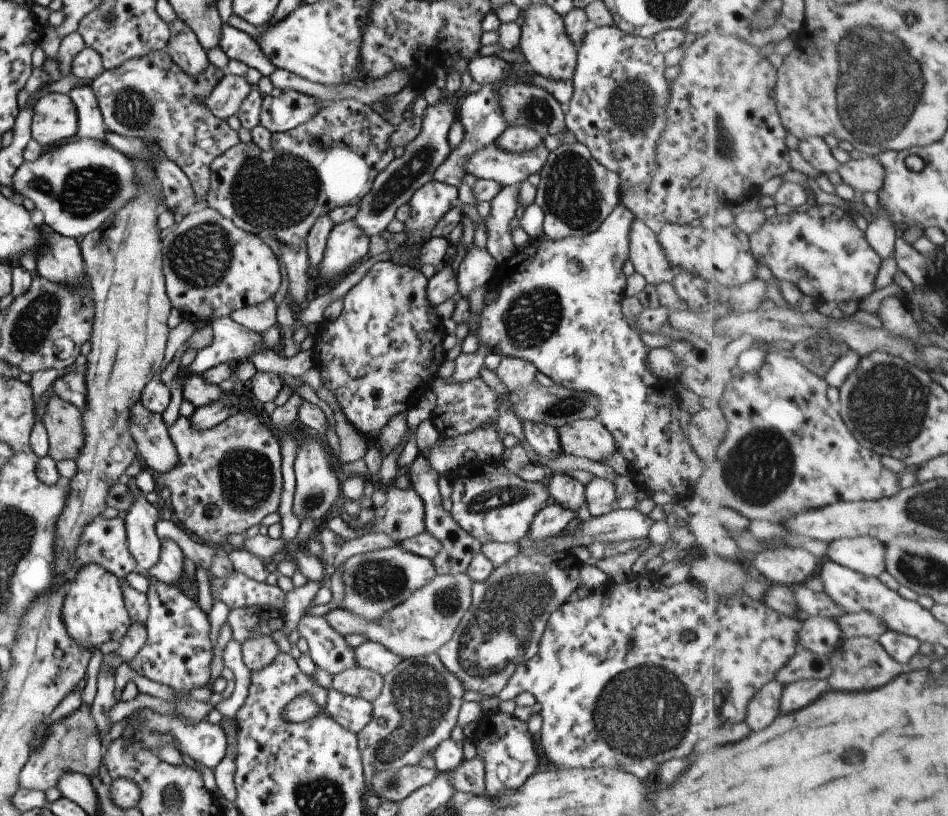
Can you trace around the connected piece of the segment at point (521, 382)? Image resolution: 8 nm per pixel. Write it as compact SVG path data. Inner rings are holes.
M504 357L495 371L496 376L508 389L528 387L535 379L536 366L519 357Z

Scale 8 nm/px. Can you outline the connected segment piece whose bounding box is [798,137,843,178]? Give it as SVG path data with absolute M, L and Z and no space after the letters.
M807 137L800 139L798 149L804 159L810 163L820 173L830 173L835 178L843 164L832 154L832 148L823 137Z

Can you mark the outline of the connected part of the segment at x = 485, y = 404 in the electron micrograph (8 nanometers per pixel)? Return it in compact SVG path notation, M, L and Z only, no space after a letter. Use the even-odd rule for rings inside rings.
M480 377L465 382L465 384L448 385L437 381L434 392L438 396L438 401L429 420L432 421L441 439L457 438L481 427L495 426L499 421L500 406L504 404L504 398L500 398L498 392L490 388Z

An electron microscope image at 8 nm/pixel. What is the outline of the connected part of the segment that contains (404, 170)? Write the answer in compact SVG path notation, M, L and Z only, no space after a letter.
M449 98L437 106L429 106L422 117L422 129L419 136L405 147L401 158L394 158L388 167L378 174L372 189L357 205L357 214L352 218L356 227L366 236L382 233L395 218L395 212L424 184L433 181L434 172L448 159L451 147L447 142L448 132L457 118L458 106L452 105Z

